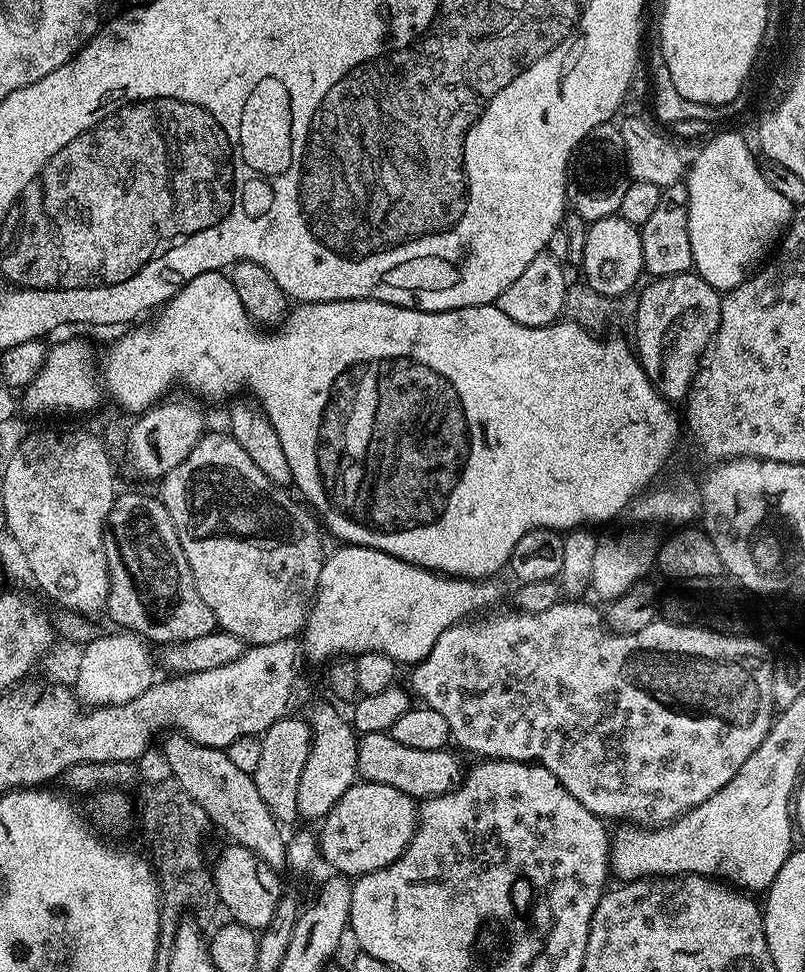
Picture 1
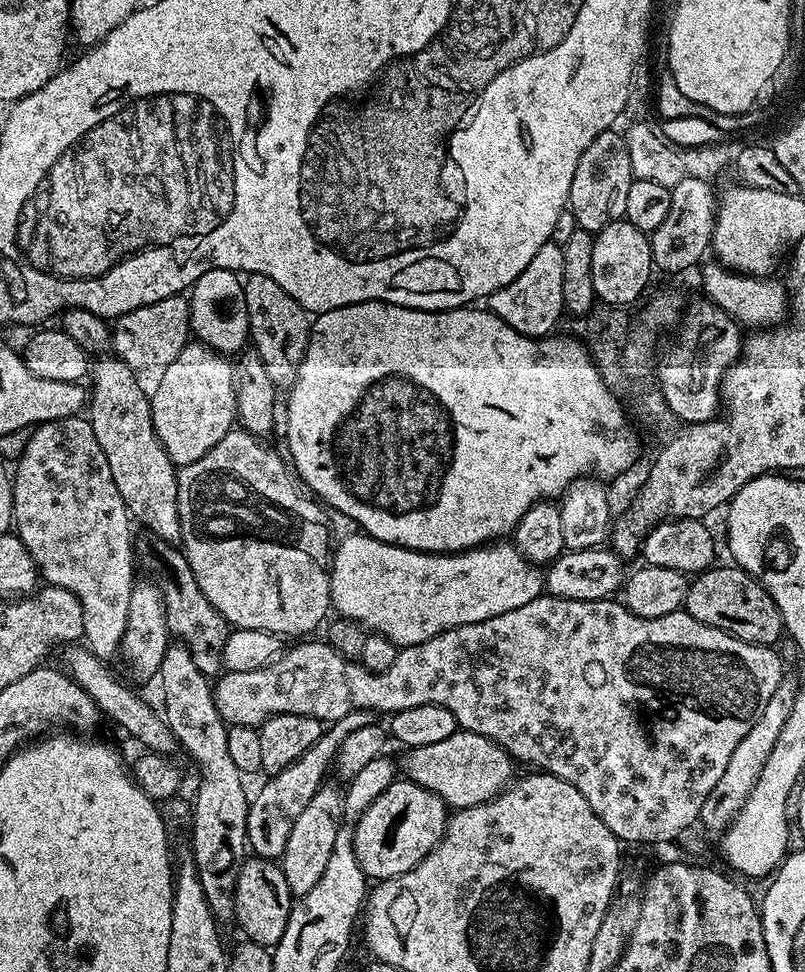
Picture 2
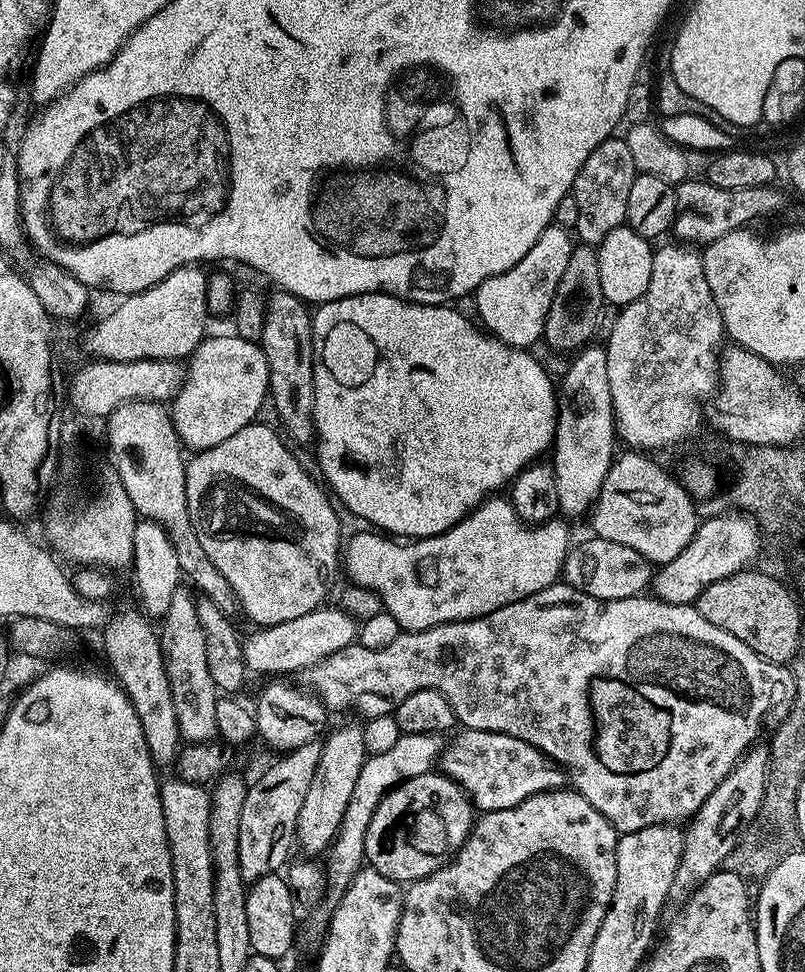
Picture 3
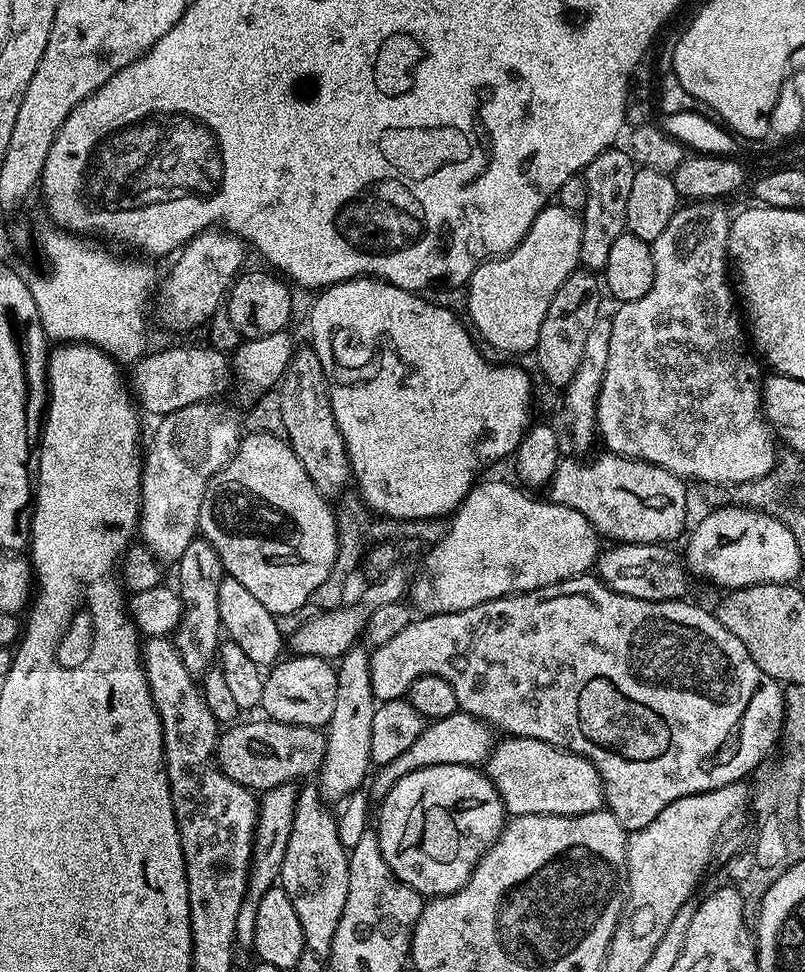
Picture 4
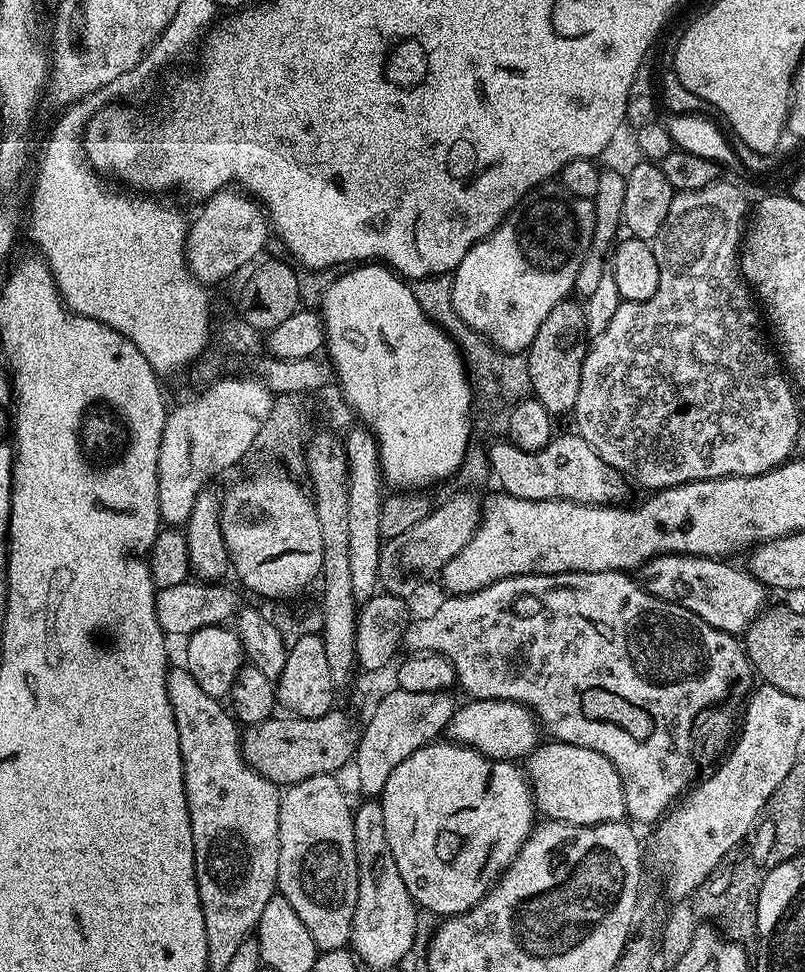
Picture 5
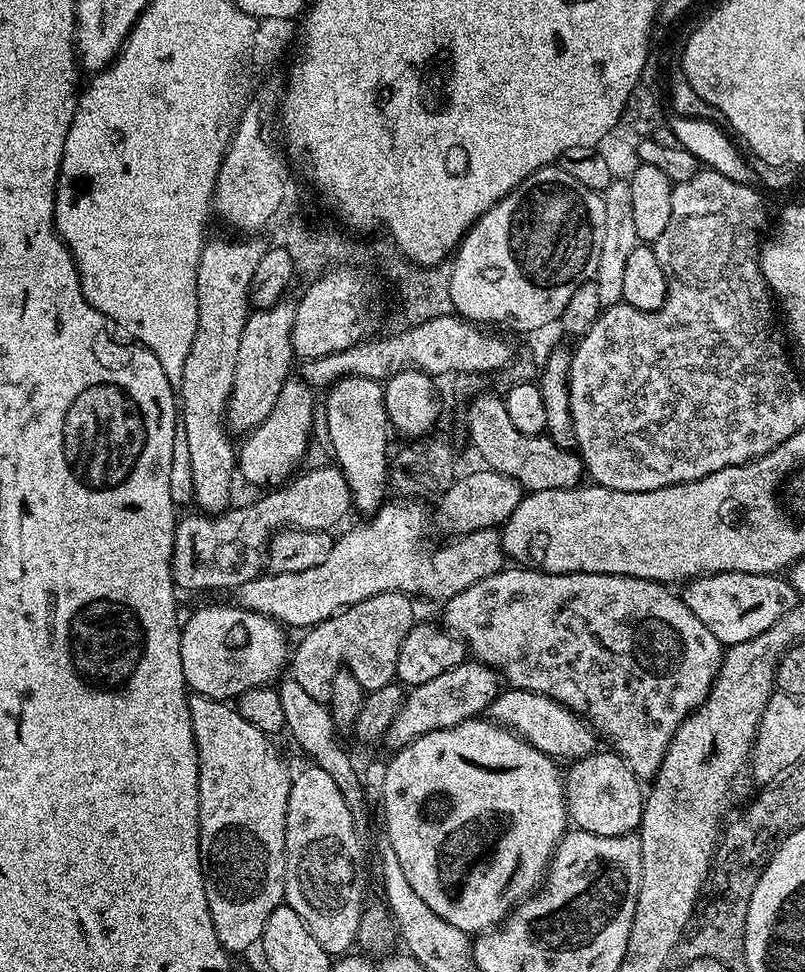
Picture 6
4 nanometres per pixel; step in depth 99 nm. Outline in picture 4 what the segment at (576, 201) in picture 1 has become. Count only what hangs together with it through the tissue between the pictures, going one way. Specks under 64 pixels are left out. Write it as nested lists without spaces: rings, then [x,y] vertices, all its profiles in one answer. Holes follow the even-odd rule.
[[[613,146],[598,154],[594,162],[584,167],[586,182],[586,206],[580,216],[582,222],[582,250],[580,264],[585,269],[603,270],[606,258],[610,258],[610,249],[614,242],[626,231],[626,202],[630,199],[630,189],[634,183],[634,174],[638,165],[632,159],[632,153],[620,146]]]

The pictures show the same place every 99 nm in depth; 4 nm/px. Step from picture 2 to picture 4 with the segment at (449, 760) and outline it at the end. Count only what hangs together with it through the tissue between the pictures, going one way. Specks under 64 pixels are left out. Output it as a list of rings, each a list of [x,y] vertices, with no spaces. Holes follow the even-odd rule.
[[[508,736],[488,755],[486,775],[498,790],[509,817],[526,814],[577,816],[605,807],[604,783],[598,770],[584,756],[550,742],[525,736]]]

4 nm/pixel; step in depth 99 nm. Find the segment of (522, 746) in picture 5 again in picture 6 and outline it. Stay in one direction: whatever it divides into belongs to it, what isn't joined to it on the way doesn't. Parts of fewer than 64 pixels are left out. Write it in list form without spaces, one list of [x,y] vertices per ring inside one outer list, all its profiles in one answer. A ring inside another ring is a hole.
[[[505,687],[489,705],[487,715],[493,724],[501,724],[516,735],[521,736],[534,750],[542,750],[542,754],[555,758],[560,762],[571,762],[597,751],[597,733],[592,731],[583,716],[567,708],[564,704],[554,702],[546,694],[534,694],[530,690]]]

